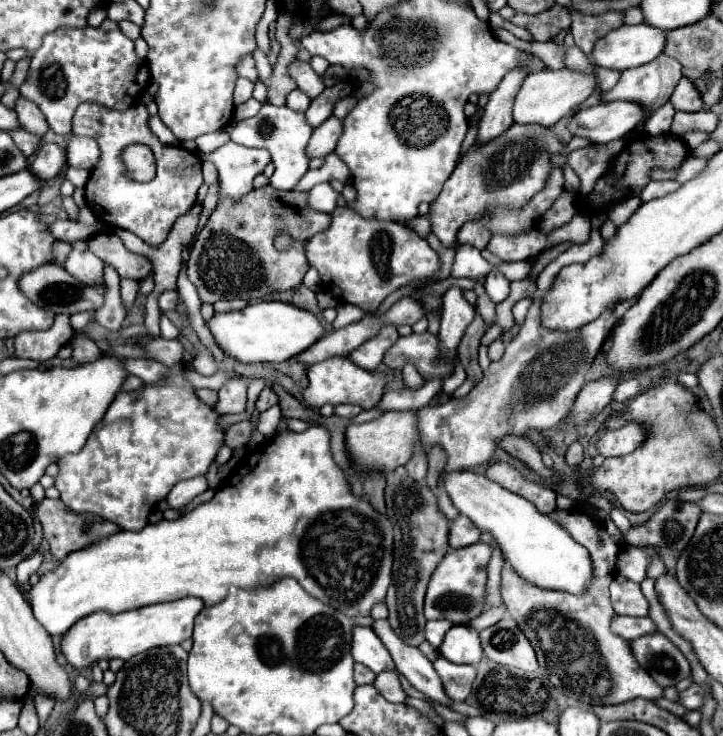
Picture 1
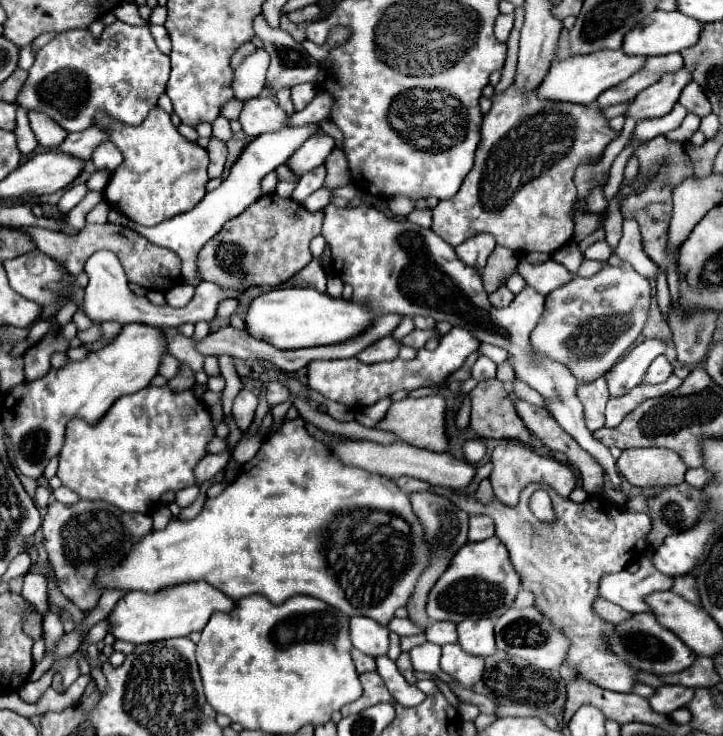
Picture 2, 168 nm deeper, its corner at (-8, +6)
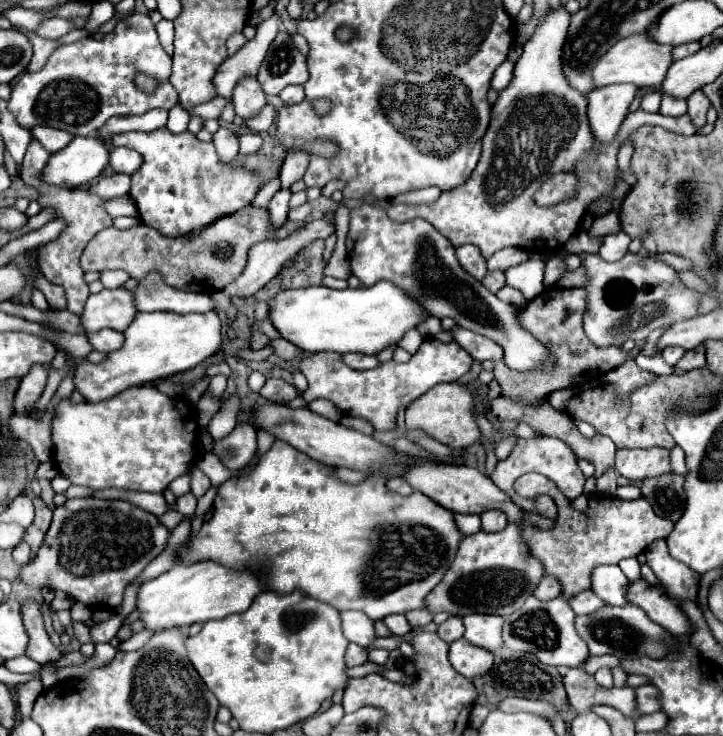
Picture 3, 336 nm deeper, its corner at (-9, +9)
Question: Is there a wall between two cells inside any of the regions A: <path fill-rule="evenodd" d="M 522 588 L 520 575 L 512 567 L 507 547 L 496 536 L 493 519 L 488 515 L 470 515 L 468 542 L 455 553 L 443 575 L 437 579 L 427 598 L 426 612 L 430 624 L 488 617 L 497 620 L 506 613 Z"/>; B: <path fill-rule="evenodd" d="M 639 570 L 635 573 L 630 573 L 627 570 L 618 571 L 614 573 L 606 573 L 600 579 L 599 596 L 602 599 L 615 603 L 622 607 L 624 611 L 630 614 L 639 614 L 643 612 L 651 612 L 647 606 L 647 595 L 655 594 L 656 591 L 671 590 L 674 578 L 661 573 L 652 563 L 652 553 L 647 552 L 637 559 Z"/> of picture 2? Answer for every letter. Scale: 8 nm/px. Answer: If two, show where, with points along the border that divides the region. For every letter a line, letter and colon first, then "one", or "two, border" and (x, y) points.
A: two, border (495, 536), (481, 540), (468, 542)
B: one

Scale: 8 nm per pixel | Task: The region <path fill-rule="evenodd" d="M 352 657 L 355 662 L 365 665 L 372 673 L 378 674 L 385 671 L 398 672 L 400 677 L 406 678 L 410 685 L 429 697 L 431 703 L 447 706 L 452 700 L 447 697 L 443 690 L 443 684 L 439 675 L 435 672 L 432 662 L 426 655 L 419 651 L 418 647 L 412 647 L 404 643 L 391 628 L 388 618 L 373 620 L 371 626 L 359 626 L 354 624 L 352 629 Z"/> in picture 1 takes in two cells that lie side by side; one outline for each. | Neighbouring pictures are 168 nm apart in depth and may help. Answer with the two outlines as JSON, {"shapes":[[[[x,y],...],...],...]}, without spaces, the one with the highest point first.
{"shapes":[[[[388,618],[373,620],[370,627],[393,657],[400,677],[406,678],[410,685],[427,695],[431,703],[442,704],[442,706],[452,704],[452,700],[443,690],[443,684],[441,684],[441,679],[435,672],[432,662],[423,652],[419,651],[418,647],[405,644],[397,636],[393,632]]],[[[354,624],[352,629],[352,657],[372,673],[397,672],[393,657],[370,626]]]]}

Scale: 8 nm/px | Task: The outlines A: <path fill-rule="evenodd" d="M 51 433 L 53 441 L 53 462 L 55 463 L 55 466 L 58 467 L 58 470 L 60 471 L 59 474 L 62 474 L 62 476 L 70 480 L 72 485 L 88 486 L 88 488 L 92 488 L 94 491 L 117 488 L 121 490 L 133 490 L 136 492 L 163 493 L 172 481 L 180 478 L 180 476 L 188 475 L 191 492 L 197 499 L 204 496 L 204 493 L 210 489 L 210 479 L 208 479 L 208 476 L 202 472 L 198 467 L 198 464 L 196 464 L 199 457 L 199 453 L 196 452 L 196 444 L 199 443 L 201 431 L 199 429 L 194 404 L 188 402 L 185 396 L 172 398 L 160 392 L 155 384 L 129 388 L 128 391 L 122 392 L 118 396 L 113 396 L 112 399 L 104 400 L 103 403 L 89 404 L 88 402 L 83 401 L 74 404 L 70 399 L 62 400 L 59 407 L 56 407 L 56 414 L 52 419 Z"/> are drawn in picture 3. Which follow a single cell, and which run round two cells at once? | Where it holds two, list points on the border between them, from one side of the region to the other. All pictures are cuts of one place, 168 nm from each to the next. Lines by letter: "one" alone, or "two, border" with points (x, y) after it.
A: one

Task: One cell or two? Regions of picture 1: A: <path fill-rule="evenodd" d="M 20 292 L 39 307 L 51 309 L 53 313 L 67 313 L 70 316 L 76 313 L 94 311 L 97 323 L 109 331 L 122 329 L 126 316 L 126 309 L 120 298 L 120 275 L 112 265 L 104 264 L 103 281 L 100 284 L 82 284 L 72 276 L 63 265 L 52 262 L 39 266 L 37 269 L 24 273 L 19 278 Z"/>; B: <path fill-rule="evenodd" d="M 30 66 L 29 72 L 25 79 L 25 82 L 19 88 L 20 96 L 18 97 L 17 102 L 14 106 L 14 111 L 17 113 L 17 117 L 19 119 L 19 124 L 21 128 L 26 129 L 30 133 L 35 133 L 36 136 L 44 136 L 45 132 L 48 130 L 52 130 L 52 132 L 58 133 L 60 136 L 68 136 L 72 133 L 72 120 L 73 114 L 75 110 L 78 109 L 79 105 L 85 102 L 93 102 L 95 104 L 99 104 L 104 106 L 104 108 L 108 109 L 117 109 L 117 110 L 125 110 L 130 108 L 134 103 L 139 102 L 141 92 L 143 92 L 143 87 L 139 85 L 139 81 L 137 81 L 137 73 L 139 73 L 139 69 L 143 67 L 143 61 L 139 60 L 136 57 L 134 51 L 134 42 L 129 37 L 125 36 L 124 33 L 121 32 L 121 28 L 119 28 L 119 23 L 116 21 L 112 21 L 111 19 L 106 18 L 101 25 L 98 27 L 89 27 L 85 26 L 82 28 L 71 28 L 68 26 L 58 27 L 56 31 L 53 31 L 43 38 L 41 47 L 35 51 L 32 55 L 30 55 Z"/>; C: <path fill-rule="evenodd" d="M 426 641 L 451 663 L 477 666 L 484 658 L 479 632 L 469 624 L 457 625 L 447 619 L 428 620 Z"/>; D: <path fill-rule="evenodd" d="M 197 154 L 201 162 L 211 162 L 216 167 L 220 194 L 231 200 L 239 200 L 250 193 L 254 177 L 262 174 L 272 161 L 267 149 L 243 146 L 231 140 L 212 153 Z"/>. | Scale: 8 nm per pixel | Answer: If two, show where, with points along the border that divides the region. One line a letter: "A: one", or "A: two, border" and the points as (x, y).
A: two, border (103, 280), (106, 290), (102, 305), (94, 311)
B: two, border (20, 96), (32, 100), (38, 106), (50, 129)
C: two, border (454, 624), (444, 634), (438, 648)
D: one

